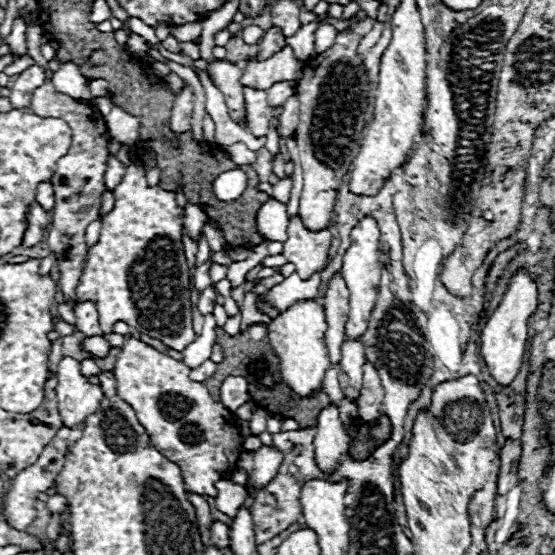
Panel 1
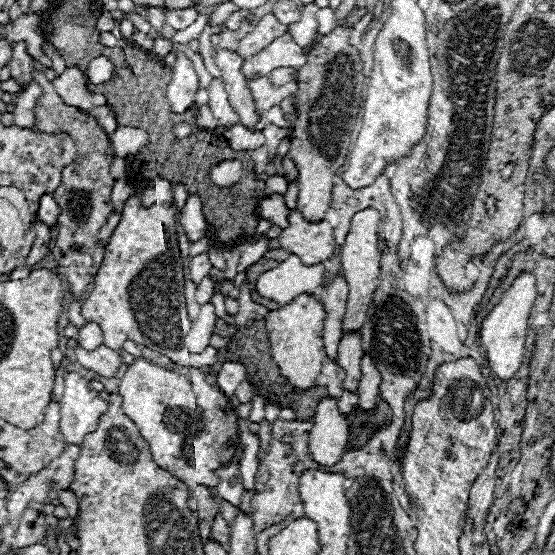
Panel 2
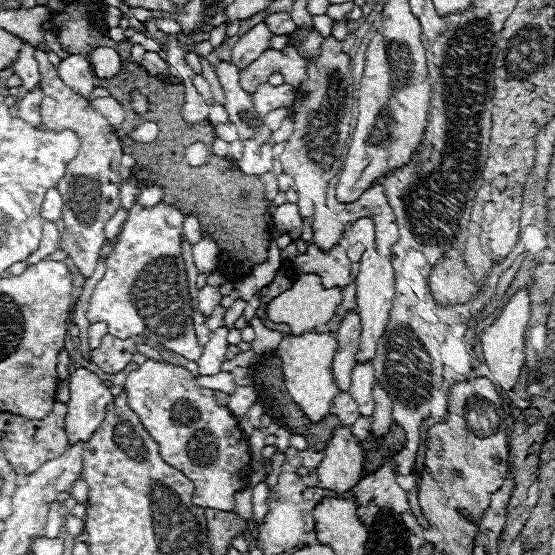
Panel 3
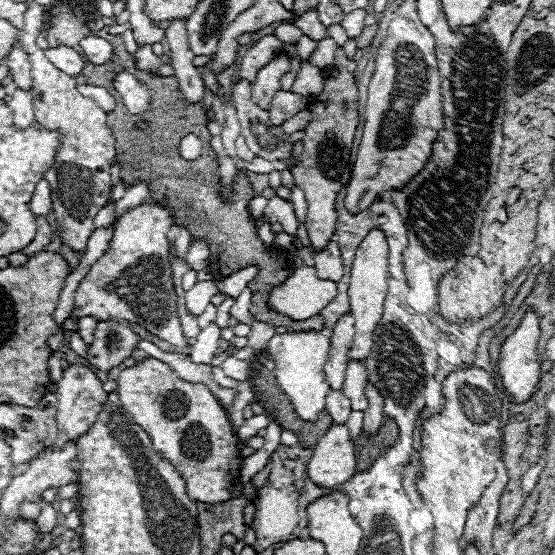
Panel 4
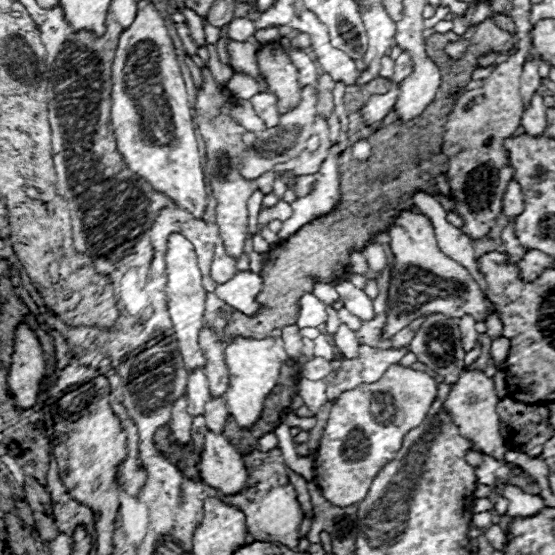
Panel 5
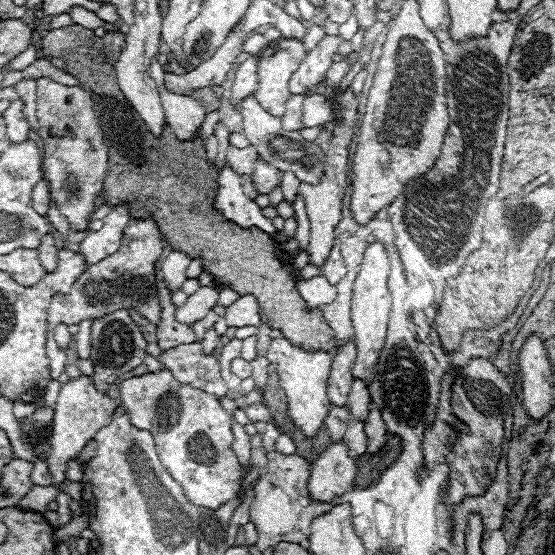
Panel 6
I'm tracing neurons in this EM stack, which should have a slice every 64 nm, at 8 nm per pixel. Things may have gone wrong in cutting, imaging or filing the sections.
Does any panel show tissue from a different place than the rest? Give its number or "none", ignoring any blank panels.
none

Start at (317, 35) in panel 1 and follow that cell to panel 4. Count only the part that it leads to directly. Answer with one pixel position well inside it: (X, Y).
(336, 32)

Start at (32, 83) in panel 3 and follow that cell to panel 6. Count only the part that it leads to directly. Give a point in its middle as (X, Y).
(27, 89)

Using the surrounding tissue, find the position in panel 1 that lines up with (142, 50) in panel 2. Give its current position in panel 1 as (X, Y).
(145, 64)

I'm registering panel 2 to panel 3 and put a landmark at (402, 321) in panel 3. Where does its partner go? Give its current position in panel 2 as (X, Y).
(390, 299)

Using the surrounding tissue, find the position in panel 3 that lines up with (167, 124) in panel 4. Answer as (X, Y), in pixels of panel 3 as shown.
(176, 132)

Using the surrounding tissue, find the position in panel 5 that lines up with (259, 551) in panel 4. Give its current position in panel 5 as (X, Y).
(295, 551)

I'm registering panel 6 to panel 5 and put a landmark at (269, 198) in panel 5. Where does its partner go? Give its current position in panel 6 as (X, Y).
(285, 198)

